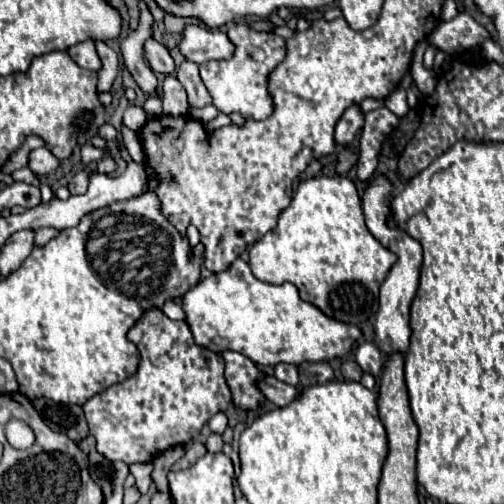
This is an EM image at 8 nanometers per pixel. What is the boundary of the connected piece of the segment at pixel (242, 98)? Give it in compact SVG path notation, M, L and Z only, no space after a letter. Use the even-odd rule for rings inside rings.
M233 24L227 30L229 40L235 44L235 54L229 60L213 60L199 66L201 80L207 86L213 104L225 112L239 112L243 118L265 120L273 114L273 98L269 92L269 74L285 60L285 38L273 32L255 32L247 24Z

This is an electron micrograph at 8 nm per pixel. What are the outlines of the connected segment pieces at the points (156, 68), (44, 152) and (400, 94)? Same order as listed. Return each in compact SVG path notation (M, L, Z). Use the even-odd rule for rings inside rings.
M153 38L147 40L145 56L147 56L153 72L161 72L161 74L167 74L167 76L175 72L175 62L173 62L169 50L163 44L159 44L157 40L153 40Z
M37 148L37 150L31 150L27 166L35 176L45 176L59 166L59 160L55 160L55 156L51 156L47 148Z
M399 86L387 100L385 100L385 106L397 114L397 116L405 116L409 112L409 104L407 104L407 96L405 96L405 90Z

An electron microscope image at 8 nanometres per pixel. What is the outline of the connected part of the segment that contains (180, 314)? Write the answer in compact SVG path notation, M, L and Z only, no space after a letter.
M175 300L167 302L167 304L163 306L163 312L165 312L165 314L171 318L171 320L177 320L177 318L185 318L185 312L183 312L181 304L179 304L179 302L175 302Z

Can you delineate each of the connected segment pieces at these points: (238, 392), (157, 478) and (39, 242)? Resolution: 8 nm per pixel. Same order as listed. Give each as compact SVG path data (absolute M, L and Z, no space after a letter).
M219 352L225 362L225 380L231 390L235 408L239 410L259 410L265 396L259 388L259 380L265 376L257 364L247 360L239 352Z
M173 446L173 448L161 452L159 456L153 458L153 466L155 466L155 468L153 468L151 478L153 478L153 482L155 482L155 486L157 486L159 492L169 492L167 474L169 474L171 466L173 466L183 454L185 454L185 448L183 448L183 446Z
M39 228L37 232L35 232L35 246L37 248L41 248L41 246L45 246L53 236L55 236L55 228Z

